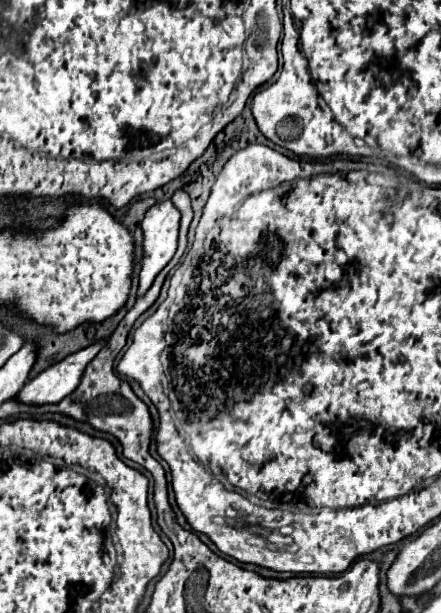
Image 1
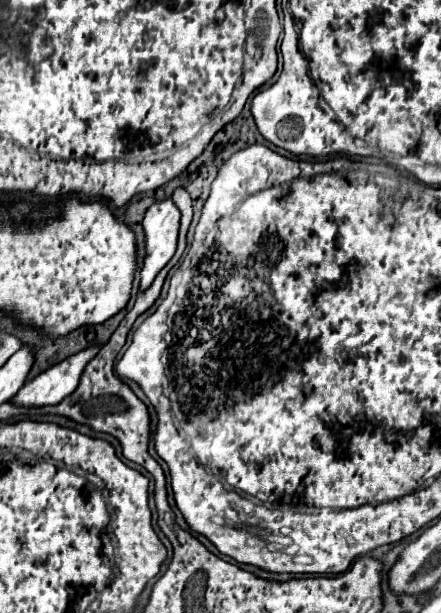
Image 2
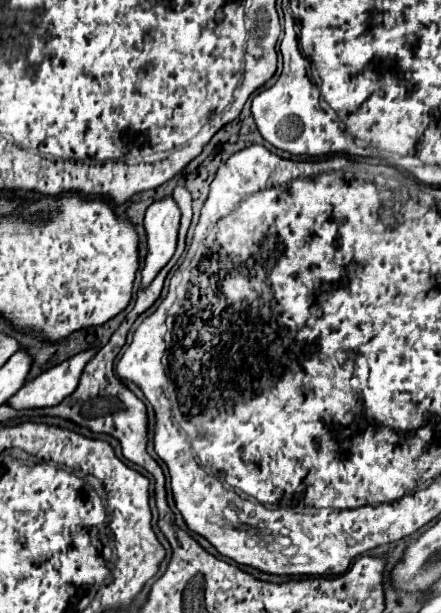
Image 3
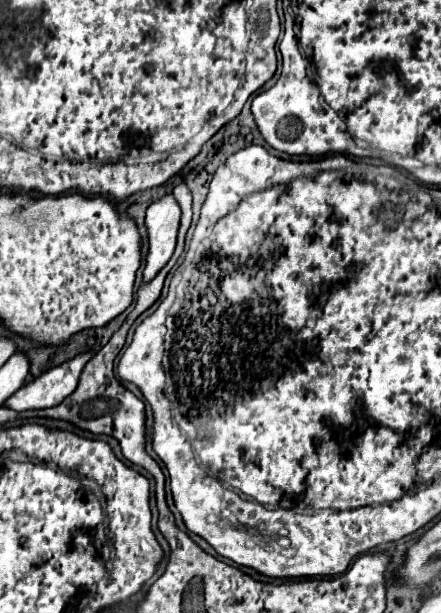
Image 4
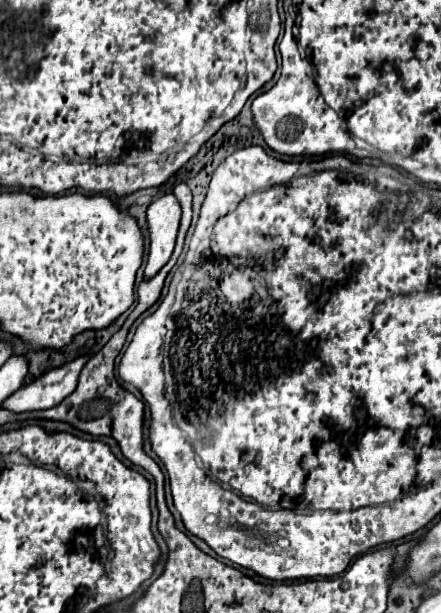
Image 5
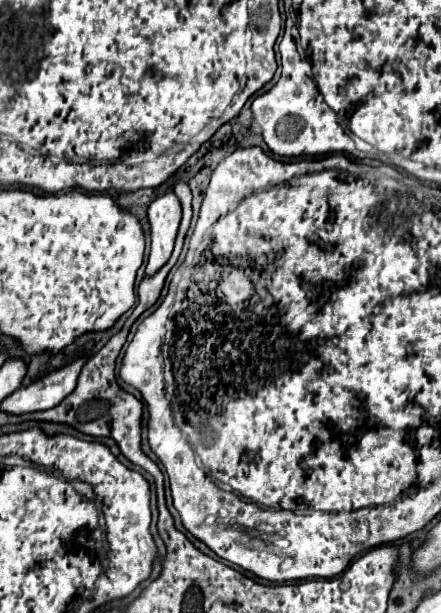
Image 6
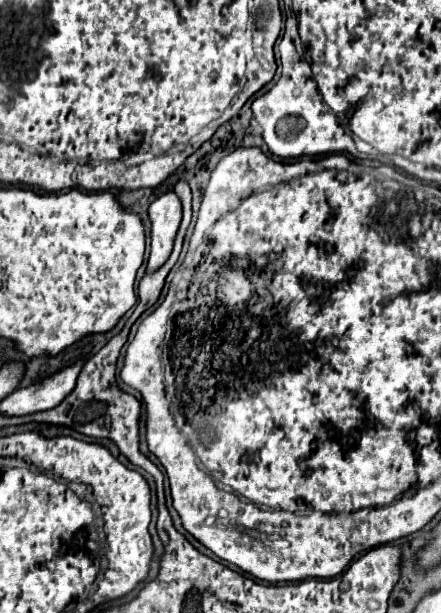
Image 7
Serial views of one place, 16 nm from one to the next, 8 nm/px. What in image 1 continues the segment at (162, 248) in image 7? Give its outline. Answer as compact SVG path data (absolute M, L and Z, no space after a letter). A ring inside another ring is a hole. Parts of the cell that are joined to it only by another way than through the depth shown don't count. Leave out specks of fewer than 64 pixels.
M162 202L152 206L142 220L142 268L138 274L138 292L136 296L144 296L152 286L158 272L172 260L178 248L178 222L180 212L172 206L172 202Z

